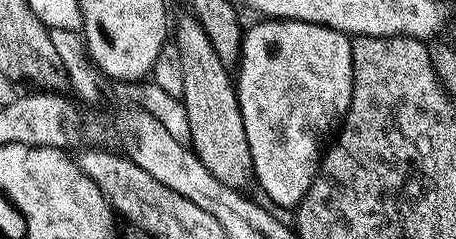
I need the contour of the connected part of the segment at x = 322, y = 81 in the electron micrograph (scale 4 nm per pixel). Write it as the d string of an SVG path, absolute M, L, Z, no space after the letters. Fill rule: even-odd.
M263 18L254 22L258 23L245 28L242 58L236 71L236 90L240 113L244 117L244 133L248 133L248 149L252 153L257 186L262 186L267 197L275 203L275 208L294 209L318 175L318 164L327 142L326 134L330 127L337 128L342 123L350 109L354 96L352 39L343 31L295 19Z

